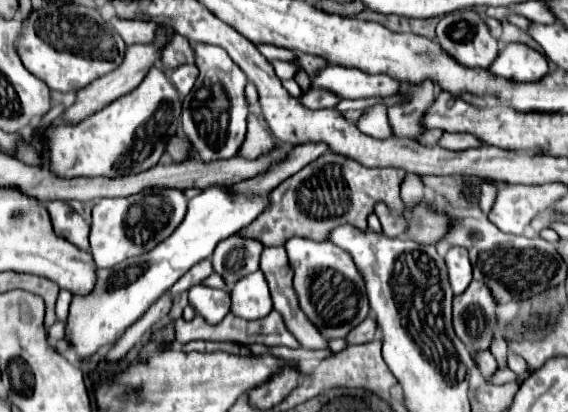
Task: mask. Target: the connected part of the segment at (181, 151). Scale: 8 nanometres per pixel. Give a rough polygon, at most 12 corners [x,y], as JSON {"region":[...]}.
{"region":[[172,137],[166,153],[174,161],[188,159],[188,139]]}

